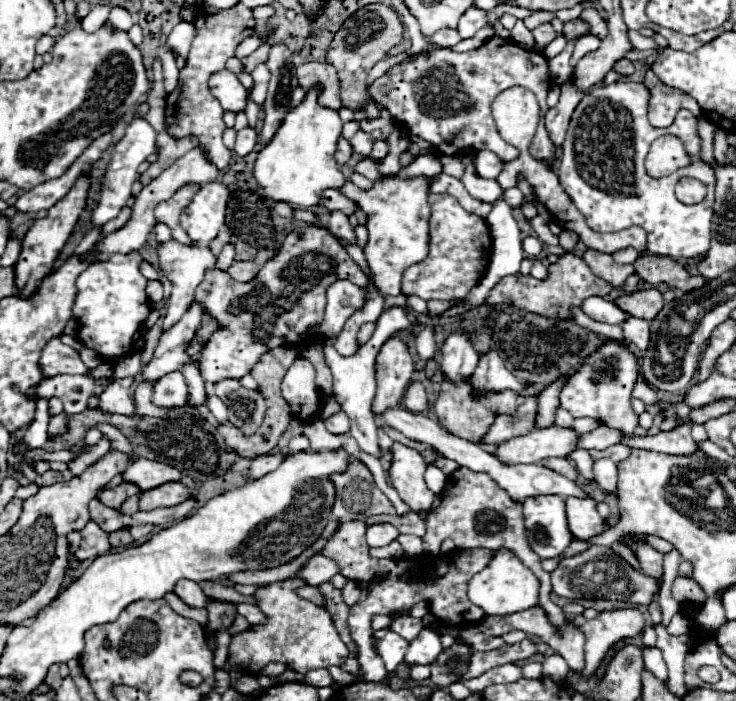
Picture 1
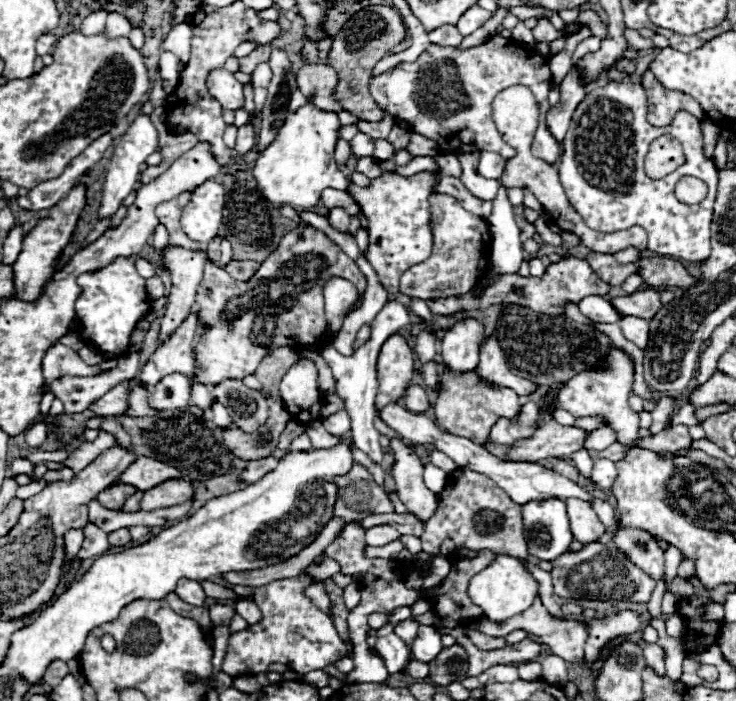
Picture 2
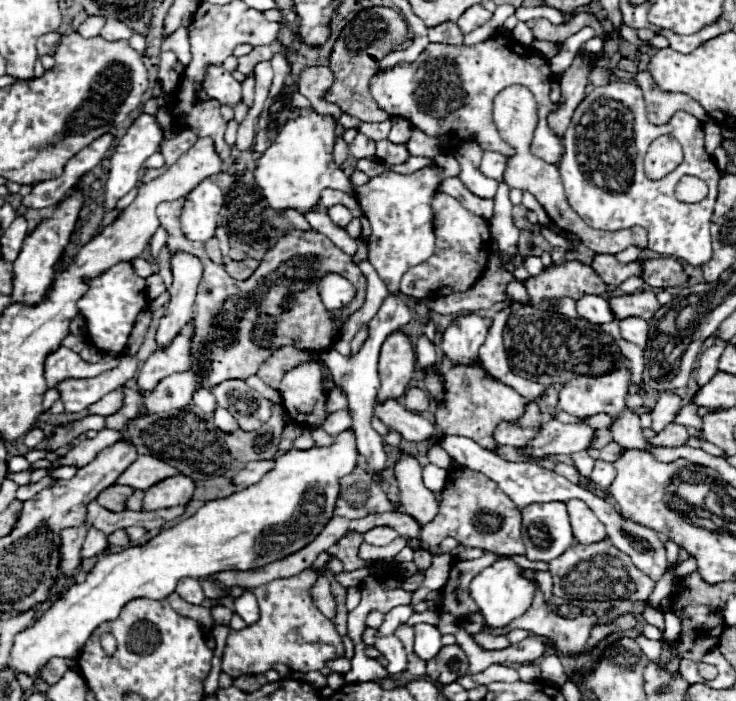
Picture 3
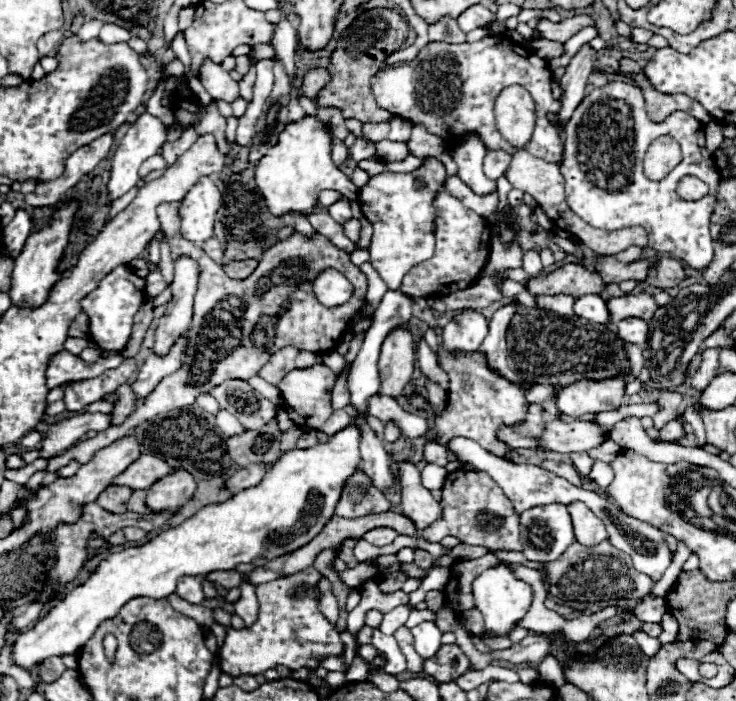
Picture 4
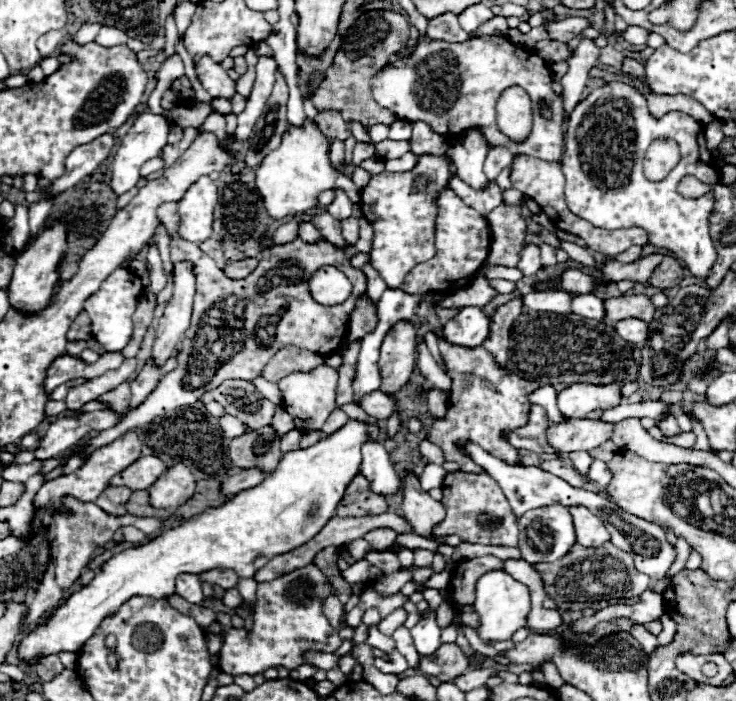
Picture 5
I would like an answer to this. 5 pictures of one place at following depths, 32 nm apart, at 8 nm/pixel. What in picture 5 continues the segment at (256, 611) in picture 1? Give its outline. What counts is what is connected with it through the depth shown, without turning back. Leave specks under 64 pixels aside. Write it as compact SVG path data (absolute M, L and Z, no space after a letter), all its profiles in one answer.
M350 420L336 434L330 434L314 446L286 452L280 458L280 466L276 466L272 474L264 476L258 486L242 490L232 500L216 508L206 508L144 546L114 554L114 558L102 564L90 584L72 592L54 608L52 616L44 624L38 624L32 632L20 638L16 648L18 660L34 664L50 654L76 652L96 632L98 624L106 616L116 614L116 610L132 596L168 598L176 590L176 576L202 574L214 568L230 568L240 576L240 584L236 588L240 590L244 604L236 608L236 614L244 620L244 629L250 631L256 602L252 574L274 556L306 544L326 526L334 516L348 482L360 472L360 446L368 434L378 438L378 428L360 420Z

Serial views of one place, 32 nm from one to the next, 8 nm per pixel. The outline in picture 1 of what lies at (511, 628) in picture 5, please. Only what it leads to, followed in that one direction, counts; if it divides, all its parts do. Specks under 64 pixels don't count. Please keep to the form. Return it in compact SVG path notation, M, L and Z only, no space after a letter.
M500 548L492 554L492 562L468 584L468 598L472 604L480 606L486 616L504 616L528 610L538 604L538 588L540 580L534 576L534 572L526 568L522 560L516 558L516 554L512 554L508 548Z

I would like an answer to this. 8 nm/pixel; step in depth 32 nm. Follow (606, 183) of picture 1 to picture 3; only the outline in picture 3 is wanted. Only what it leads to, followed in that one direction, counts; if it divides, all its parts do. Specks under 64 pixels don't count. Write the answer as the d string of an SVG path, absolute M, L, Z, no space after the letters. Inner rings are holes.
M610 82L594 88L576 108L562 140L564 152L558 170L572 210L596 230L616 232L642 226L648 232L650 250L686 260L692 266L706 264L712 258L710 222L720 170L704 152L704 132L700 128L702 122L684 110L678 112L678 116L672 116L672 120L664 126L650 124L646 118L646 102L638 84ZM662 134L670 134L682 144L684 162L666 178L650 180L644 176L644 154L650 142ZM682 176L702 178L710 188L708 196L698 204L684 204L676 200L674 188Z

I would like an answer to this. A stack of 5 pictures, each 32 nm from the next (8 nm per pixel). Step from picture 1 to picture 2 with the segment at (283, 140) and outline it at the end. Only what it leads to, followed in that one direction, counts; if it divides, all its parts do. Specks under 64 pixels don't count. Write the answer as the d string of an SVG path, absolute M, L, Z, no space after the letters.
M308 100L298 110L290 112L288 118L284 120L284 126L280 126L280 132L272 140L272 146L260 152L260 158L256 160L254 178L262 194L274 206L288 204L292 208L306 210L318 204L322 190L326 188L346 190L348 178L340 172L334 160L340 128L342 124L338 114L316 108L312 100Z

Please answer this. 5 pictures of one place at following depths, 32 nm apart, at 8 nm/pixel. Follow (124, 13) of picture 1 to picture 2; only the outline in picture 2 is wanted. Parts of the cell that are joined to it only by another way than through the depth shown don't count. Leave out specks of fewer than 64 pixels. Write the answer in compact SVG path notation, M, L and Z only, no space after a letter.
M112 12L110 16L108 16L108 22L106 22L106 34L108 36L112 36L112 38L116 38L116 36L128 36L130 34L130 30L132 30L132 24L130 24L130 20L124 16L124 14L120 14L120 12Z

